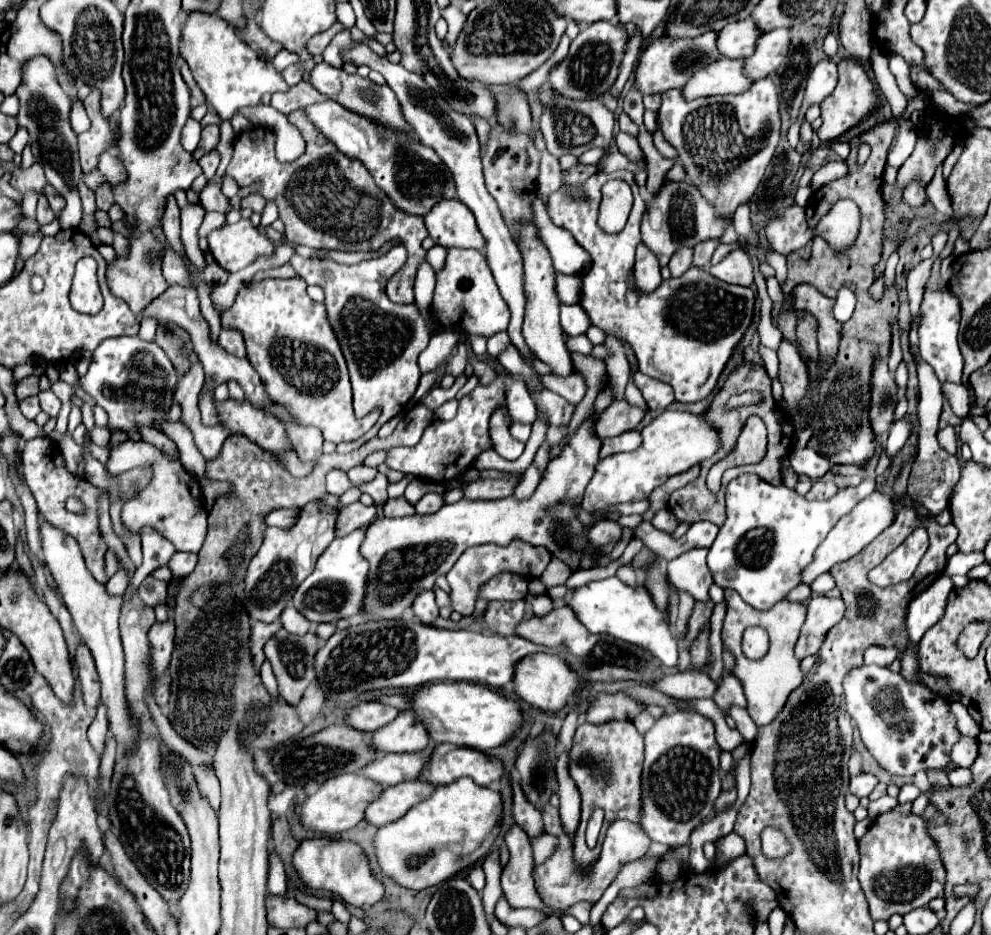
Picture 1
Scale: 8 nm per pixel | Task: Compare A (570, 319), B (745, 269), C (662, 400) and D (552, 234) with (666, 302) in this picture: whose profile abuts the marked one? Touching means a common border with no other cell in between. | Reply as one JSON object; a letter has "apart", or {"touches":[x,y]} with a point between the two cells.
{"A":{"touches":[586,313]},"B":{"touches":[725,281]},"C":{"touches":[660,381]},"D":{"touches":[572,235]}}

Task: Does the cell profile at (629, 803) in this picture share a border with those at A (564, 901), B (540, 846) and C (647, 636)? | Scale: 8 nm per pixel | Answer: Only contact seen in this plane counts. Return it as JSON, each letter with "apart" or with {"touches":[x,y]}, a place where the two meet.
{"A":{"touches":[602,842]},"B":"apart","C":"apart"}

